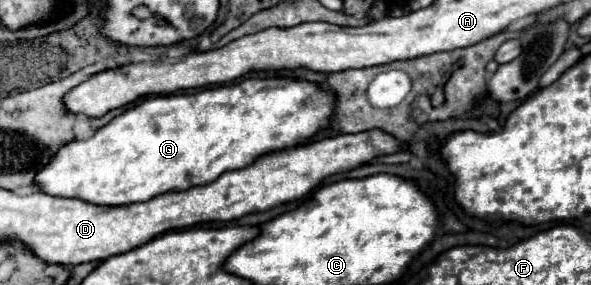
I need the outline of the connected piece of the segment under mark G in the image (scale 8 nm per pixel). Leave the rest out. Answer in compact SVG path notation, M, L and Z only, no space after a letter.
M249 78L237 86L221 86L195 94L153 96L113 118L91 138L63 144L63 148L59 148L59 152L35 174L33 184L49 196L77 198L87 200L89 204L121 206L147 202L165 192L181 192L191 186L207 184L227 170L245 168L267 152L301 144L327 128L333 102L335 98L327 90L291 78Z

